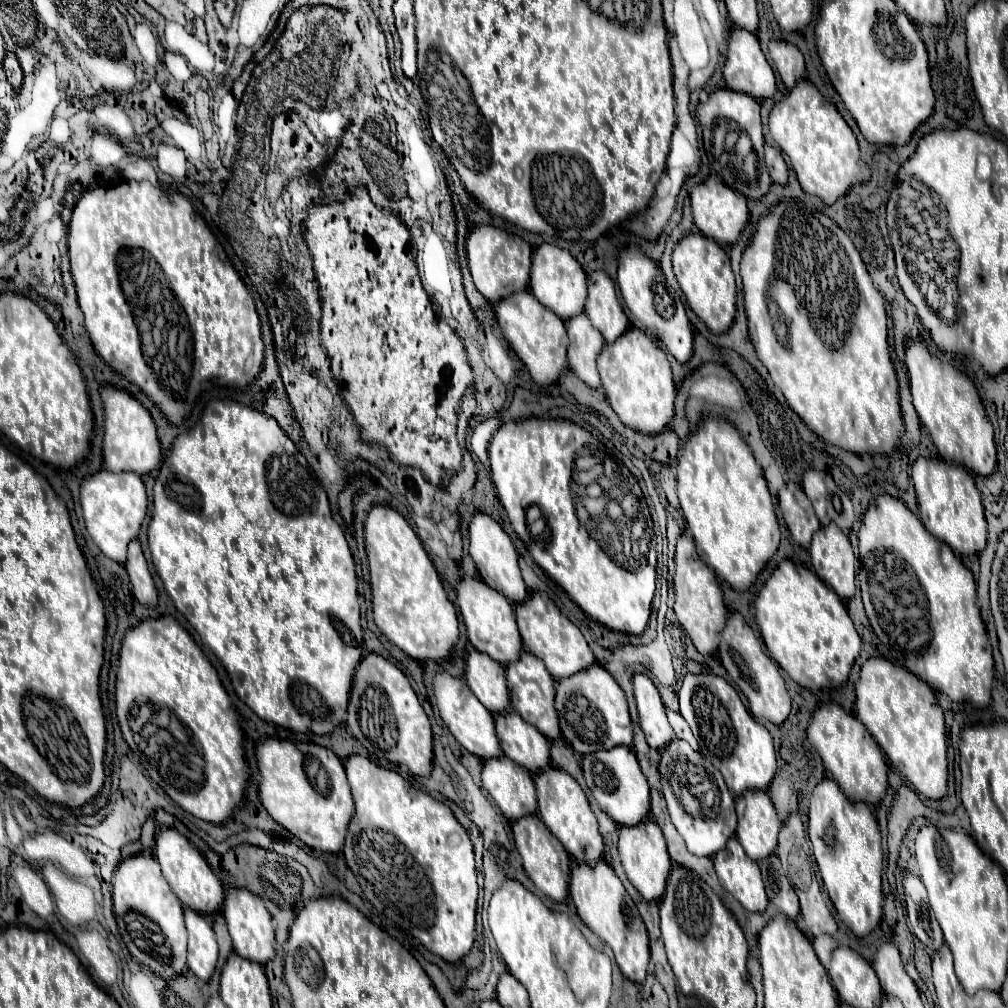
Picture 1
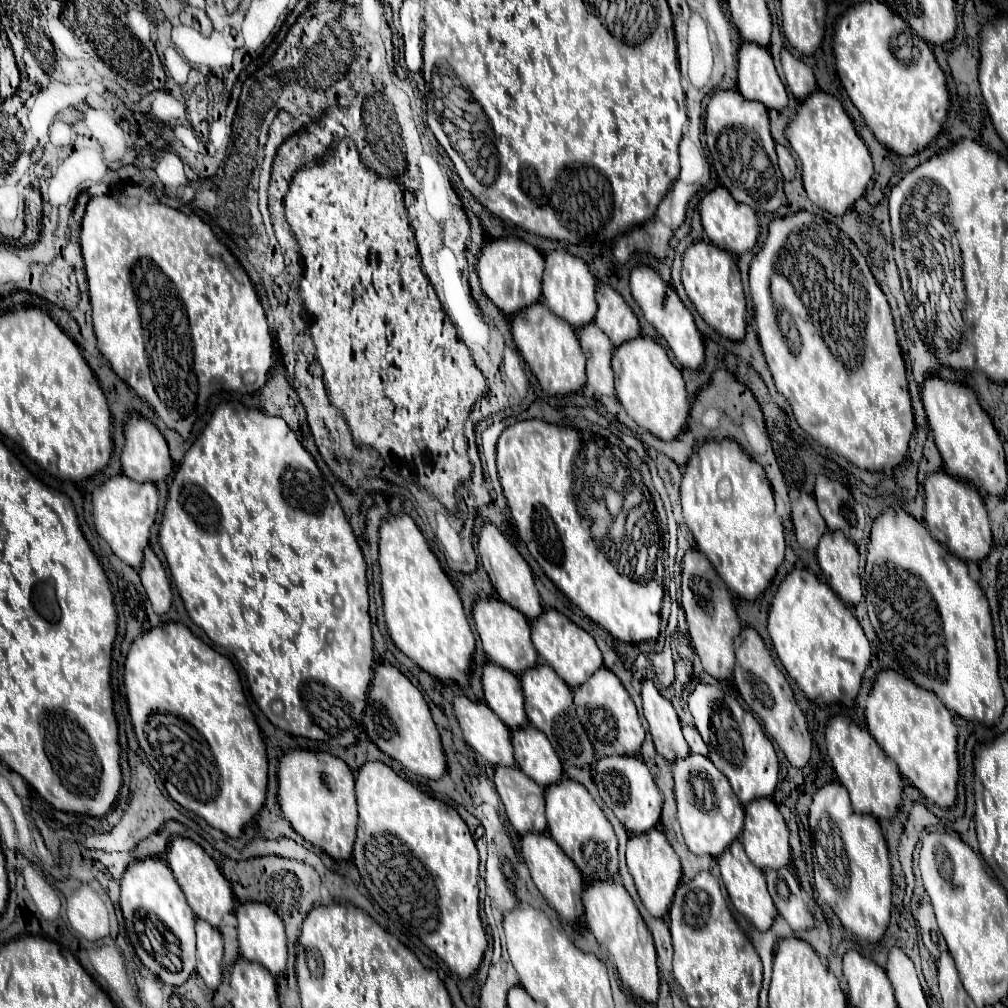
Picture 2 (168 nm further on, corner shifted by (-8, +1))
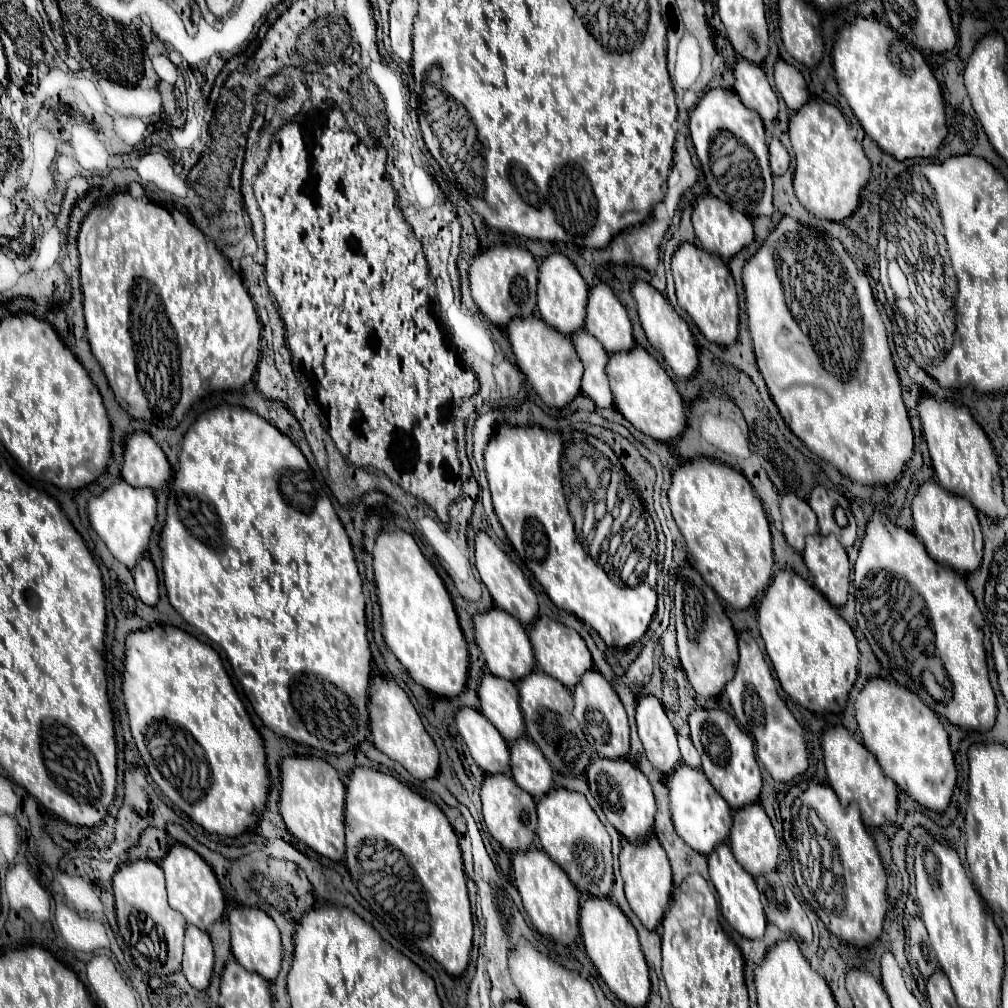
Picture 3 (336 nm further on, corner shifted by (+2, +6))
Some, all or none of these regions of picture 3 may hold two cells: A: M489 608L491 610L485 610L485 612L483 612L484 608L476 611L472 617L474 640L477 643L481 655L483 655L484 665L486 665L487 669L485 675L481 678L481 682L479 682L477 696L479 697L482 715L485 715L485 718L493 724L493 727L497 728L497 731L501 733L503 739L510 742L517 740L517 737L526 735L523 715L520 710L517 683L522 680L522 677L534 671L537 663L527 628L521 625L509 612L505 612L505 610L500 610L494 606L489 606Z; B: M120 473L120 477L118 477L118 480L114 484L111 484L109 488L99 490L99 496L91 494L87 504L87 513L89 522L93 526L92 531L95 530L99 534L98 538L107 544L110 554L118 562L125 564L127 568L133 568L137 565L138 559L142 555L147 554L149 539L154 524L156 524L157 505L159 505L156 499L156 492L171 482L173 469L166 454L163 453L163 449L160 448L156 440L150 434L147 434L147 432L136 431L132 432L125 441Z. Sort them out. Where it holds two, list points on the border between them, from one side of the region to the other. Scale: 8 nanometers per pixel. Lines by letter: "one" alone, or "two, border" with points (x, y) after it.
A: two, border (487, 672), (510, 679), (516, 684)
B: two, border (119, 477), (137, 487), (150, 487), (156, 491)

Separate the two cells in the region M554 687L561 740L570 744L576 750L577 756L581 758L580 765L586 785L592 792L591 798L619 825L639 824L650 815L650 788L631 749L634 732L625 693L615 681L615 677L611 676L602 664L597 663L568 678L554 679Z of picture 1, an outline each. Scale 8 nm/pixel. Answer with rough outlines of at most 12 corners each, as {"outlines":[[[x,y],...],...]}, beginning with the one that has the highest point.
{"outlines":[[[602,664],[554,679],[577,756],[632,747],[625,693]],[[630,747],[582,755],[586,785],[622,826],[650,815],[650,788]]]}

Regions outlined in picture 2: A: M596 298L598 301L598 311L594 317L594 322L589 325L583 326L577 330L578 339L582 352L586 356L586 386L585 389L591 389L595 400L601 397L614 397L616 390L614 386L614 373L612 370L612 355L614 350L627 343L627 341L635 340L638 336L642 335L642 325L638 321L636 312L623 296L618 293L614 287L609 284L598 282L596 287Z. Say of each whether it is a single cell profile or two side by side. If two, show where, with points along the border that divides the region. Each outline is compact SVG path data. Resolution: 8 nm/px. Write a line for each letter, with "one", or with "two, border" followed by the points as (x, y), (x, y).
A: two, border (594, 321), (606, 335), (615, 348)

